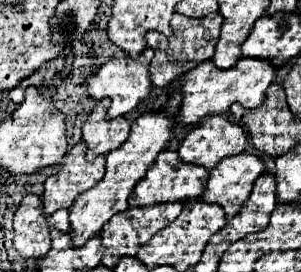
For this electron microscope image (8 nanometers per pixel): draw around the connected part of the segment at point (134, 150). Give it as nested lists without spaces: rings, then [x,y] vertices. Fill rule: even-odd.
[[[178,91],[170,93],[168,105],[162,111],[150,111],[138,117],[132,123],[128,139],[122,143],[122,147],[110,151],[106,155],[106,175],[102,177],[100,183],[96,183],[90,191],[84,191],[78,195],[74,205],[68,209],[70,213],[70,225],[72,225],[72,245],[74,247],[84,247],[86,239],[92,239],[100,233],[102,225],[116,213],[128,209],[128,195],[132,193],[134,185],[140,181],[142,175],[146,175],[150,163],[154,163],[156,155],[168,145],[170,135],[172,135],[172,125],[174,117],[180,107],[180,95]]]

